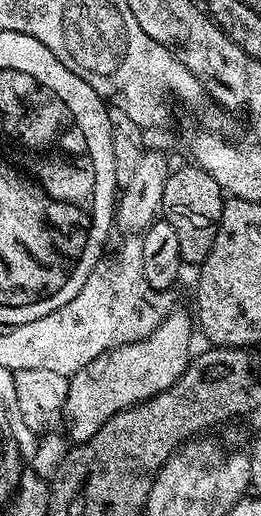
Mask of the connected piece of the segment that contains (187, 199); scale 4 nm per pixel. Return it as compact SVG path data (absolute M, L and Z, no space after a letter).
M194 163L187 164L181 169L173 168L168 174L162 195L162 217L170 223L170 227L174 227L174 231L178 231L181 262L185 266L199 267L210 255L210 247L214 247L226 194L205 169Z

